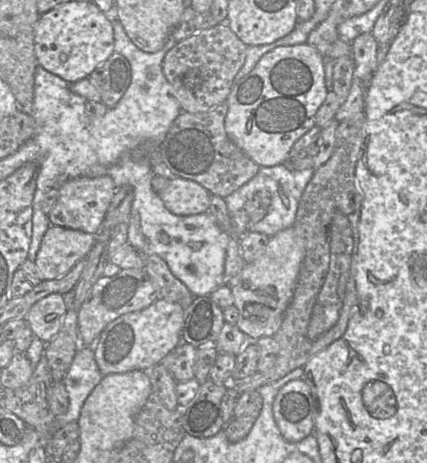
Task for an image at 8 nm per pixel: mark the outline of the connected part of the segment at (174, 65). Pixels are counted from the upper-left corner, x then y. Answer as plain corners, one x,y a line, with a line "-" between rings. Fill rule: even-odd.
226,23
202,30
178,42
163,60
163,73
182,112
206,112
225,103
234,78
245,63
247,46

